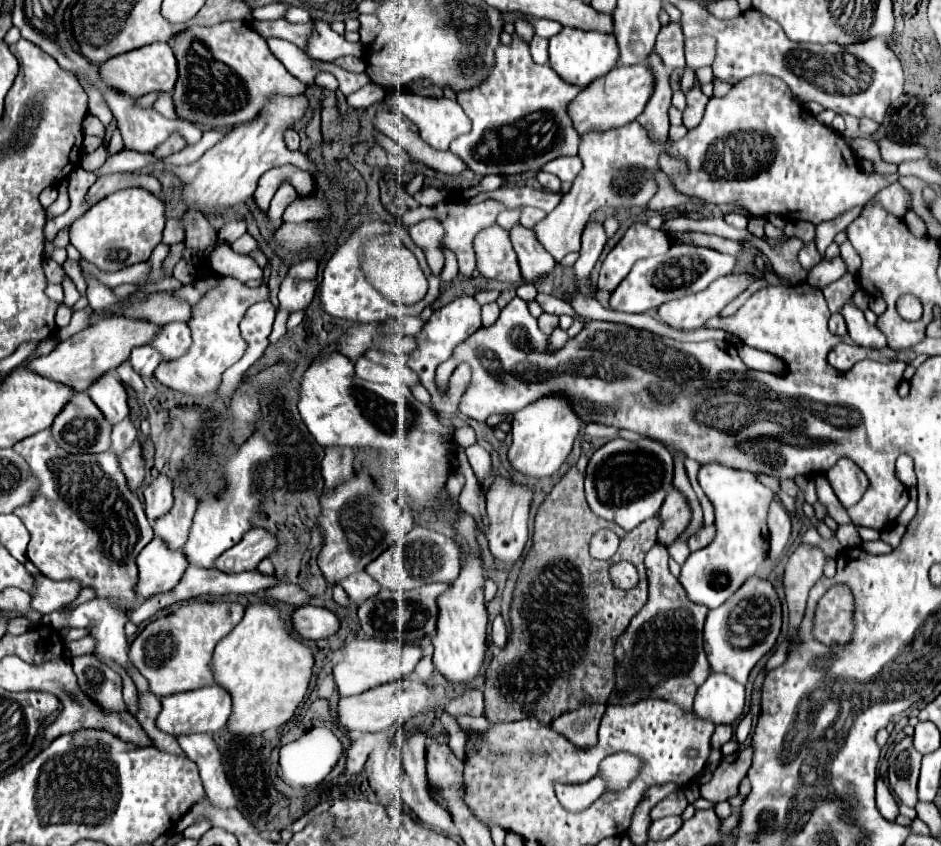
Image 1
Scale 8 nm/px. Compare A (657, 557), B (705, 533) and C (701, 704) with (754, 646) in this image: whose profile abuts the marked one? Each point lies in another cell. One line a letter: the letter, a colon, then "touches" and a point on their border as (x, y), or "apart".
A: touches (703, 642)
B: apart
C: touches (729, 676)

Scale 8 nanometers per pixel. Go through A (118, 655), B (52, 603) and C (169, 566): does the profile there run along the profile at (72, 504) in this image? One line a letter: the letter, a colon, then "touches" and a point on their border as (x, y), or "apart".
A: touches (112, 605)
B: touches (61, 580)
C: touches (137, 569)

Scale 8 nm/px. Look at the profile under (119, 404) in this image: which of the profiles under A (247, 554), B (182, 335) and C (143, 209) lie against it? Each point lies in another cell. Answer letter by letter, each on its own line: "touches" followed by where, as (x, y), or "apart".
A: apart
B: apart
C: apart

